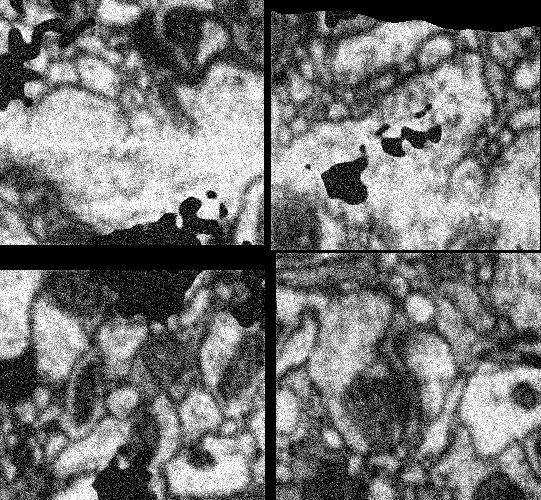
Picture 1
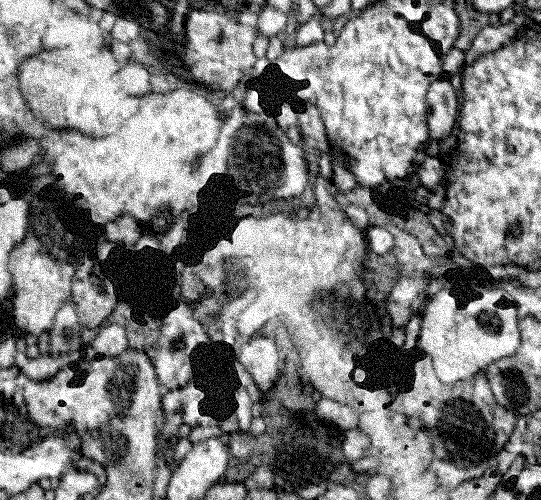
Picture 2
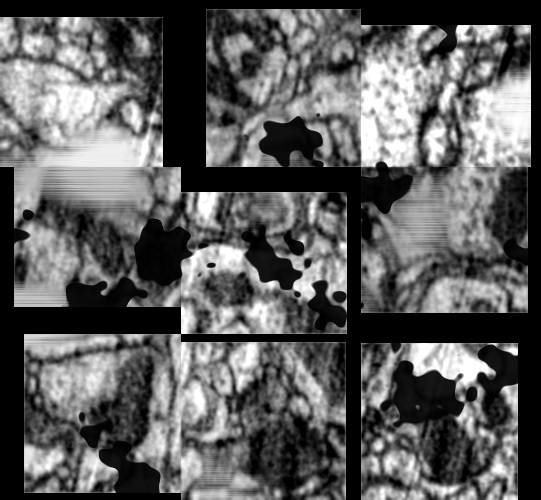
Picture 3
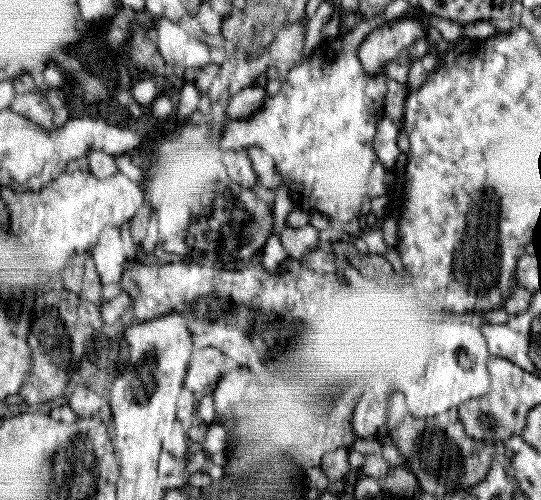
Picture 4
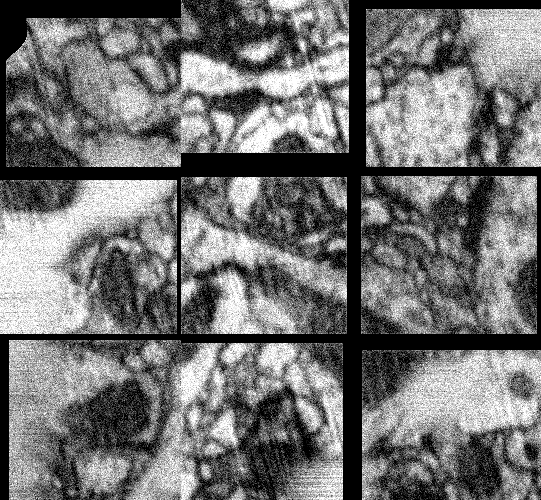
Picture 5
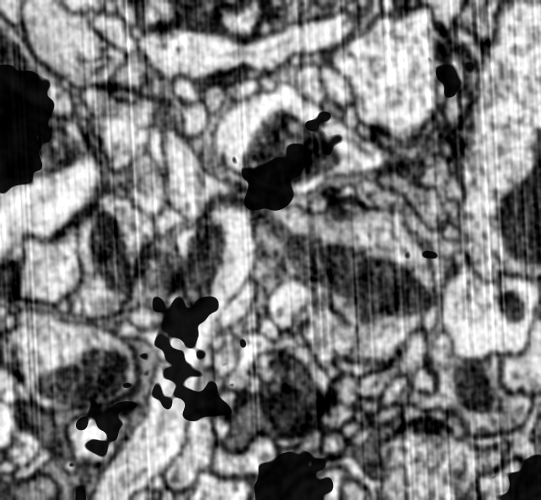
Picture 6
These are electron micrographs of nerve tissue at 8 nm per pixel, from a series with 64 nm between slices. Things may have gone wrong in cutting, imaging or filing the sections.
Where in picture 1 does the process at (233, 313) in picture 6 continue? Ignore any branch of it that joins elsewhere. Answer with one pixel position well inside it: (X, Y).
(302, 342)

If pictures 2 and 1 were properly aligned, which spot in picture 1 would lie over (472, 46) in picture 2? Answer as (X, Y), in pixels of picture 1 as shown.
(498, 128)

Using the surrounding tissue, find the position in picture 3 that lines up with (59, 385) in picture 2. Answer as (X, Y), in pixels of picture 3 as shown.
(76, 370)

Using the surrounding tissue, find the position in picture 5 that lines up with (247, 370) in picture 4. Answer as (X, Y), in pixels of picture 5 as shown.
(286, 348)

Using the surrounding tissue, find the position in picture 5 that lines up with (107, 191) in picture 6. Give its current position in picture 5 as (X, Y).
(123, 235)

